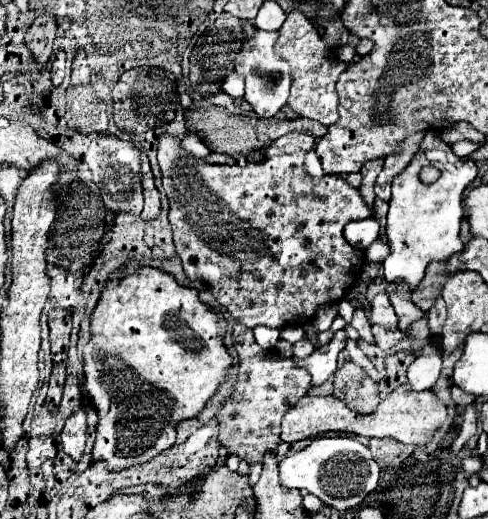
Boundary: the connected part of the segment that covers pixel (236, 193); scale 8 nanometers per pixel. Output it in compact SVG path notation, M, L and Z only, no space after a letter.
M296 131L276 139L264 151L262 161L250 161L246 167L240 167L210 165L206 161L192 163L192 157L180 149L178 139L172 135L162 135L160 139L158 165L162 169L162 187L170 199L168 219L184 273L190 281L198 279L208 283L220 305L224 305L238 323L250 329L256 325L282 329L310 321L320 305L346 297L351 286L346 285L346 280L354 279L353 263L359 261L356 254L358 259L363 254L344 239L344 225L372 217L372 209L366 205L360 191L348 185L340 175L310 179L300 167L300 155L315 145L313 135Z

